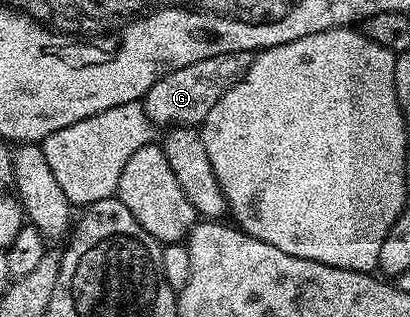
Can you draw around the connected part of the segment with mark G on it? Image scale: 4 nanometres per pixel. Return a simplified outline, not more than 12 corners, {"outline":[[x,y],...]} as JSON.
{"outline":[[219,52],[165,74],[143,105],[157,128],[200,127],[251,68]]}

